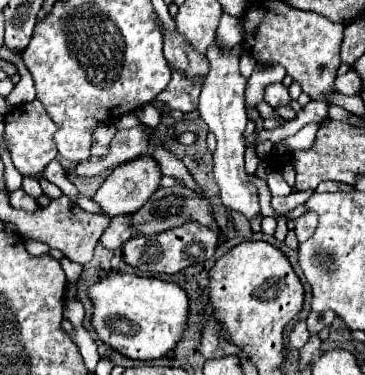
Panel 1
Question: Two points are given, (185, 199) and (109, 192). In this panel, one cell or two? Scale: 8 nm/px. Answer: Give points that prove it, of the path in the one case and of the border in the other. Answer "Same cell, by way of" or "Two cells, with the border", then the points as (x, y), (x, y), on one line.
Two cells, with the border (131, 216), (137, 213), (138, 209), (159, 188)

